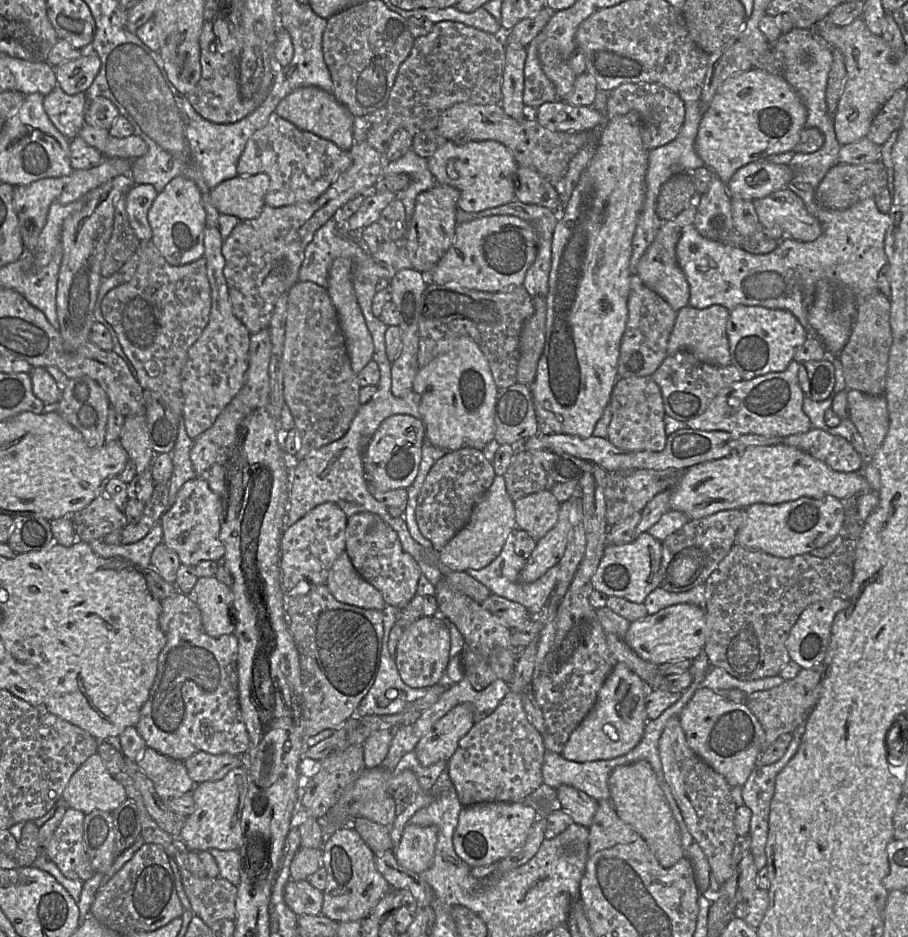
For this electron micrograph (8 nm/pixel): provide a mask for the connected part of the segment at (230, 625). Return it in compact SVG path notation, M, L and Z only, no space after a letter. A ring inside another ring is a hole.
M214 576L200 577L193 588L191 597L200 609L206 634L218 638L235 632L237 617L233 611L231 588Z

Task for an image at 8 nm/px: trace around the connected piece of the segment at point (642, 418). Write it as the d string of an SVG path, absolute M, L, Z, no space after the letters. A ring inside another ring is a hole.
M650 376L619 377L614 385L610 410L612 418L608 426L607 439L626 451L660 452L666 446L666 415L661 390Z

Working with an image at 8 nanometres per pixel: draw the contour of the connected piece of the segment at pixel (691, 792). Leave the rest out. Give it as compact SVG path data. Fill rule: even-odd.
M679 716L670 717L659 739L659 756L665 781L695 842L703 850L711 872L723 885L733 875L736 864L732 853L738 834L734 818L737 809L726 779L703 761L687 744Z

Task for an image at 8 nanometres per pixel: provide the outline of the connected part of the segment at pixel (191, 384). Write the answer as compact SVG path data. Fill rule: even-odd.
M206 226L203 256L211 288L210 318L200 337L189 348L180 375L185 429L193 440L215 423L219 414L238 394L245 383L249 367L251 334L233 313L224 277L225 258L222 254L222 245L219 227Z

